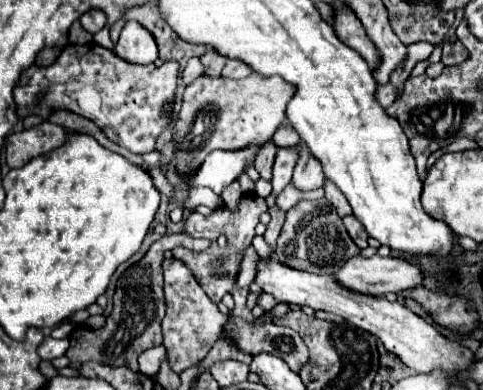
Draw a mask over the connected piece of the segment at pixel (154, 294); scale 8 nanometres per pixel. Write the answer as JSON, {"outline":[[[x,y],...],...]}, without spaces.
{"outline":[[[185,231],[175,235],[163,235],[155,241],[145,257],[131,265],[121,279],[117,281],[117,289],[113,295],[113,311],[107,317],[101,329],[91,329],[87,325],[79,325],[69,335],[67,357],[71,363],[87,363],[87,361],[109,361],[109,365],[125,365],[127,369],[139,371],[137,357],[149,347],[161,345],[161,319],[165,317],[165,297],[163,297],[163,273],[161,273],[161,257],[167,249],[175,249],[179,243],[189,243],[191,249],[197,249],[197,239],[189,237]]]}

